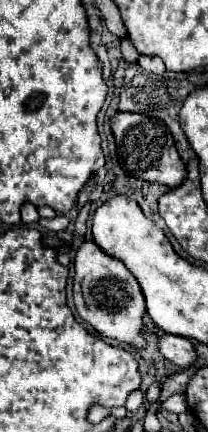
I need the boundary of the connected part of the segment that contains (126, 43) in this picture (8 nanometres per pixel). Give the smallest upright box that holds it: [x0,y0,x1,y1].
[120,37,140,62]

